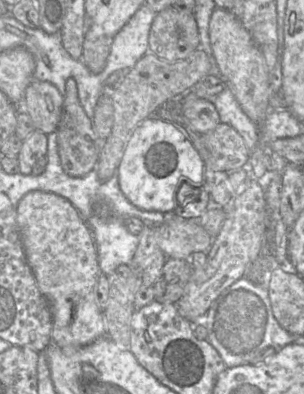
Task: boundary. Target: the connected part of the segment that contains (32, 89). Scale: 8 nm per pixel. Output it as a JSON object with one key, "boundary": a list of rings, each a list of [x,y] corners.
{"boundary":[[[33,80],[25,90],[22,109],[30,116],[35,129],[47,135],[57,130],[63,99],[50,82]]]}

